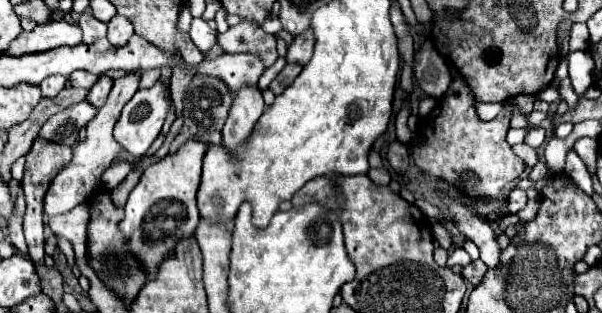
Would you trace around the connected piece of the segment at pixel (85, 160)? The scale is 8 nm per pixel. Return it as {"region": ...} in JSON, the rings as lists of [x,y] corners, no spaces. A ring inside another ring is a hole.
{"region":[[[129,73],[121,79],[117,79],[113,83],[113,89],[109,93],[107,103],[97,111],[97,115],[87,123],[87,135],[83,141],[75,143],[73,147],[73,157],[71,161],[53,177],[53,183],[49,185],[49,191],[45,195],[45,213],[49,217],[53,215],[61,215],[71,211],[73,207],[81,205],[87,201],[87,197],[93,193],[95,187],[101,185],[101,175],[103,171],[119,159],[119,153],[123,151],[121,145],[117,145],[117,141],[113,139],[113,125],[117,123],[123,105],[135,95],[135,91],[139,89],[139,75]]]}

